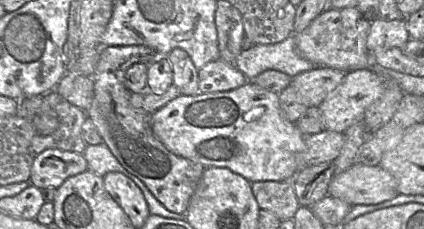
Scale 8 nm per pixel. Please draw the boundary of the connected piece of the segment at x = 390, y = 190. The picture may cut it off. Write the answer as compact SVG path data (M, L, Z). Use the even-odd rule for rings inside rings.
M353 164L344 172L335 174L328 186L328 196L338 198L351 206L382 203L398 194L395 178L380 165Z

